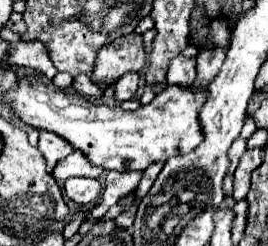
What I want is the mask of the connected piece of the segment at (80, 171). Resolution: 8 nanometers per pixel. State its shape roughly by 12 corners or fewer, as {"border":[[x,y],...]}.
{"border":[[74,149],[58,161],[52,175],[100,177],[102,167],[92,165],[82,151]]}

